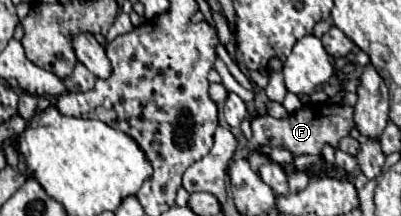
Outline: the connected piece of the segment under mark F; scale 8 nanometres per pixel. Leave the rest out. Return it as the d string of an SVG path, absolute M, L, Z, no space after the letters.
M326 104L326 106L302 106L296 112L290 112L286 118L272 118L268 114L256 116L252 120L252 140L250 148L254 148L258 154L262 146L272 146L272 148L284 148L292 156L302 156L302 154L314 154L322 156L324 144L330 144L334 150L338 150L338 142L350 134L354 128L354 108L352 106L342 106L342 104Z

